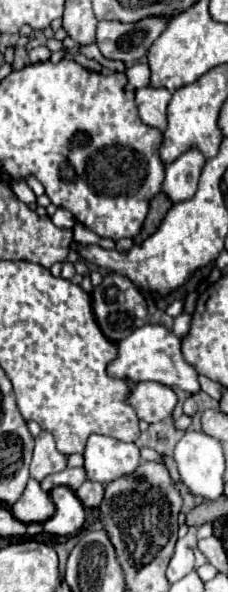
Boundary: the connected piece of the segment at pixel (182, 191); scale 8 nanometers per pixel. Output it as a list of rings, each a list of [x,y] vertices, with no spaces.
[[[191,148],[189,152],[181,154],[165,170],[163,192],[173,202],[189,200],[189,196],[197,192],[197,180],[199,180],[203,164],[205,164],[205,156],[197,148]]]

